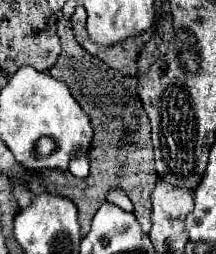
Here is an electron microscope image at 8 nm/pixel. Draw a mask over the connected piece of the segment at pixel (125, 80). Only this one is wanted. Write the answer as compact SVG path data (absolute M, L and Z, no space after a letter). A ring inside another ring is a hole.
M69 19L57 21L57 33L61 37L63 53L59 55L57 63L49 69L49 75L55 75L55 79L65 81L71 95L79 101L83 111L91 117L93 125L93 141L89 149L91 169L87 179L77 179L69 171L61 169L47 169L41 173L27 173L23 179L29 183L35 175L39 175L49 193L57 193L61 197L67 197L75 203L79 211L79 223L81 223L81 235L85 235L91 227L91 219L105 201L105 195L109 189L119 187L123 189L137 213L137 221L141 229L147 233L151 229L151 191L157 183L157 173L153 165L153 145L151 145L151 125L143 111L141 99L137 95L137 77L125 77L123 73L103 65L97 57L89 55L73 37Z

